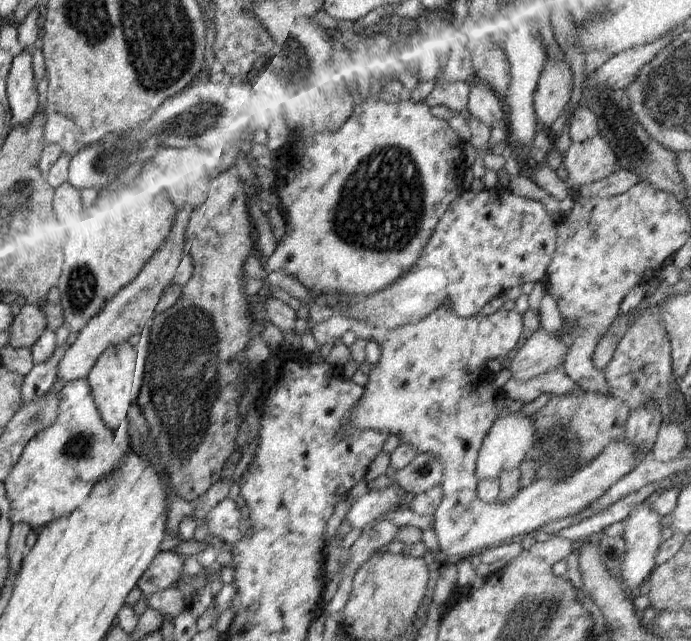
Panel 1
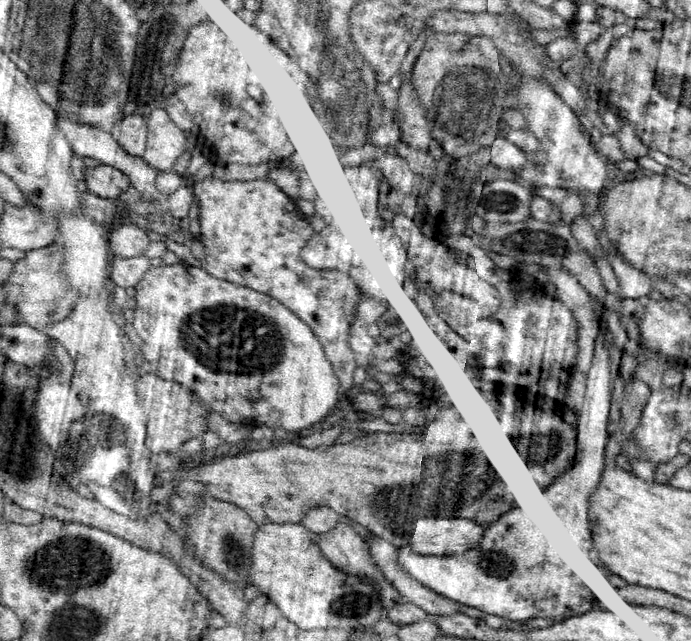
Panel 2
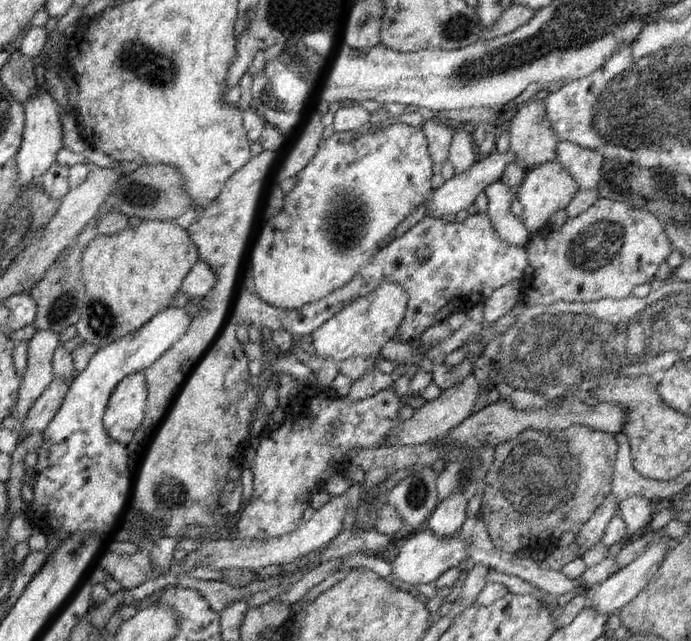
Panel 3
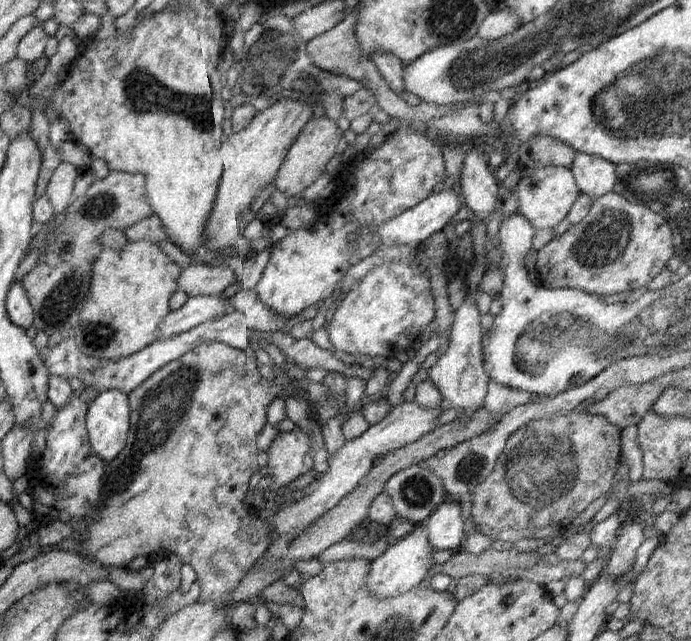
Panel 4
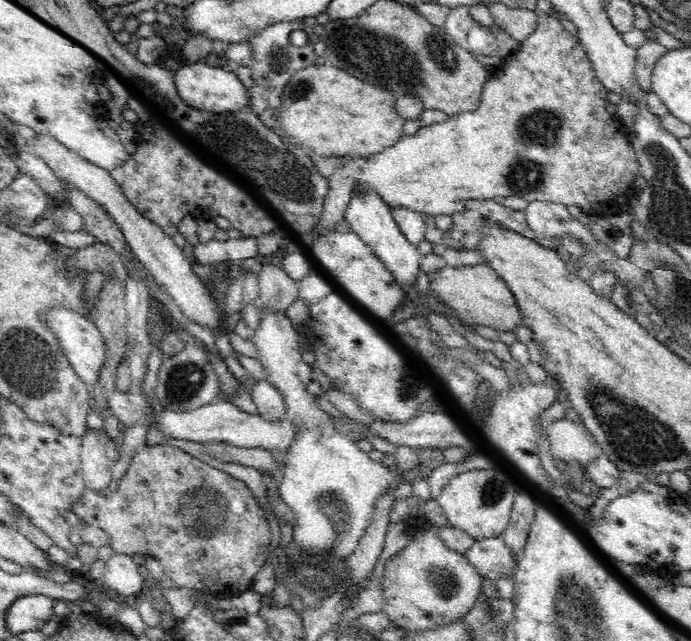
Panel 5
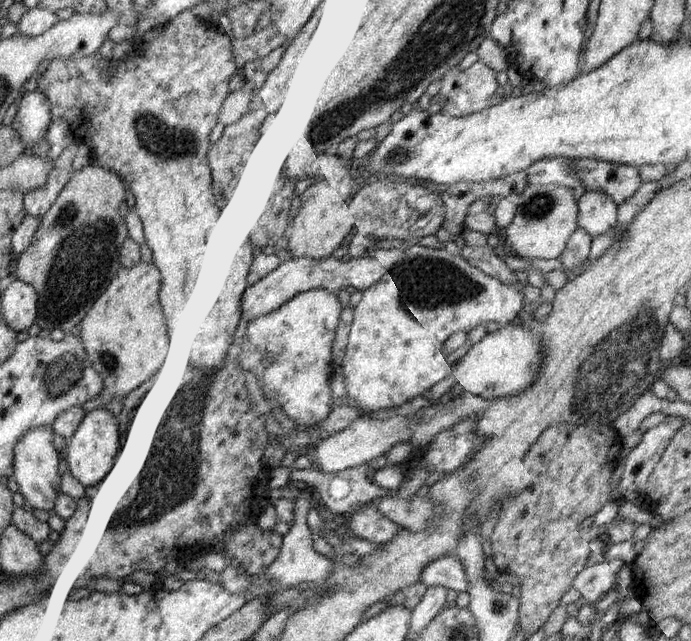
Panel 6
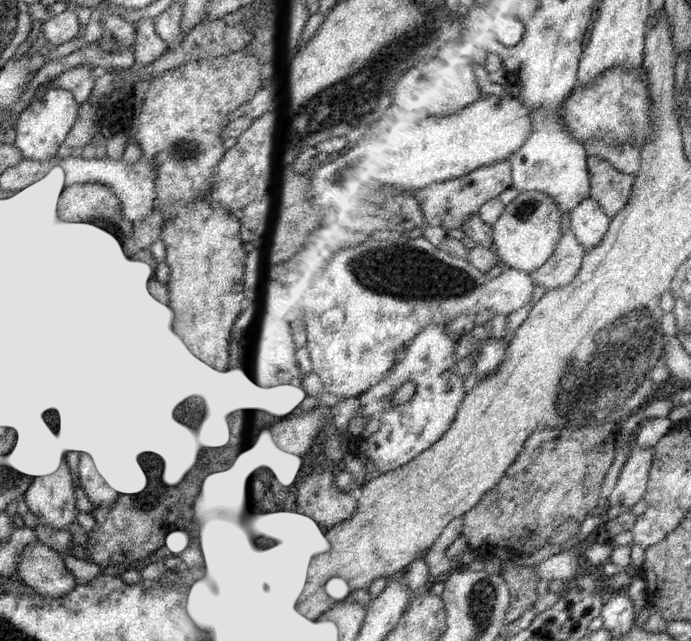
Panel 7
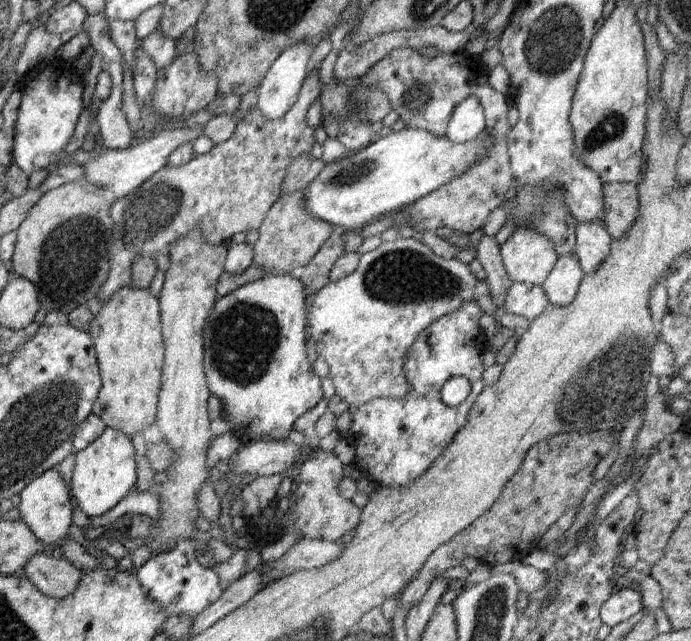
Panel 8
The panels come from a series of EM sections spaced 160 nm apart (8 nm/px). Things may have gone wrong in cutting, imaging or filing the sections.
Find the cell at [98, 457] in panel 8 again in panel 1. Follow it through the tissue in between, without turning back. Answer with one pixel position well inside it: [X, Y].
[113, 380]

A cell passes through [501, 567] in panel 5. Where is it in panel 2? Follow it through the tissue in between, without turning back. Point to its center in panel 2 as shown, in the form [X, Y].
[132, 134]

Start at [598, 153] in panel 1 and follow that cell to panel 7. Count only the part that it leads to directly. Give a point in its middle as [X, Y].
[526, 236]

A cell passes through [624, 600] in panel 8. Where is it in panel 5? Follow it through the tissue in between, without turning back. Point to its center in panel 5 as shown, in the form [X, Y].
[30, 612]

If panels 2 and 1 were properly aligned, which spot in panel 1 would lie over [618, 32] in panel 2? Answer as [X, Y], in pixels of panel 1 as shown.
[574, 597]

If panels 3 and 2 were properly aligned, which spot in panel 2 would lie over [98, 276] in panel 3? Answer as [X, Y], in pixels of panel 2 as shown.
[327, 605]

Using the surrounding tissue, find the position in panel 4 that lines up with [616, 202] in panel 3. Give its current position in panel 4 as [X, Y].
[623, 195]

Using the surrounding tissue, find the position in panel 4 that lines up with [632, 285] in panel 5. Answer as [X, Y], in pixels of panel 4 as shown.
[298, 24]

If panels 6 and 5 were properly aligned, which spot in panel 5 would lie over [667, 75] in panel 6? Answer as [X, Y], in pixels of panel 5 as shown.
[610, 626]

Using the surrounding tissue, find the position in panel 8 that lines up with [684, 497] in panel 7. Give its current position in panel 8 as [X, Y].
[685, 504]

